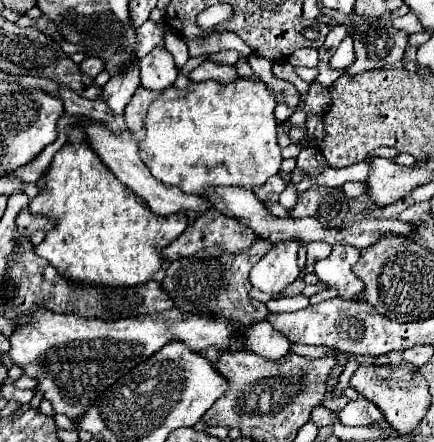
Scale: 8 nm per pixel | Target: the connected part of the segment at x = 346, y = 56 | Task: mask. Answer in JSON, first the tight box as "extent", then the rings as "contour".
{"extent":[330,35,356,68],"contour":[[[350,35],[345,37],[342,44],[340,44],[340,48],[336,50],[336,54],[330,60],[332,68],[348,68],[350,64],[354,64],[356,54],[354,54],[353,42],[354,40]]]}

